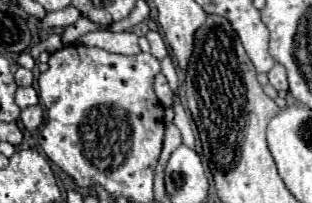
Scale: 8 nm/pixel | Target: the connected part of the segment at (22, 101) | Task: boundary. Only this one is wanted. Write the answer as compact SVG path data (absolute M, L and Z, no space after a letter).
M18 87L16 91L16 105L20 109L26 109L30 105L36 105L38 103L38 95L34 91L34 87Z

